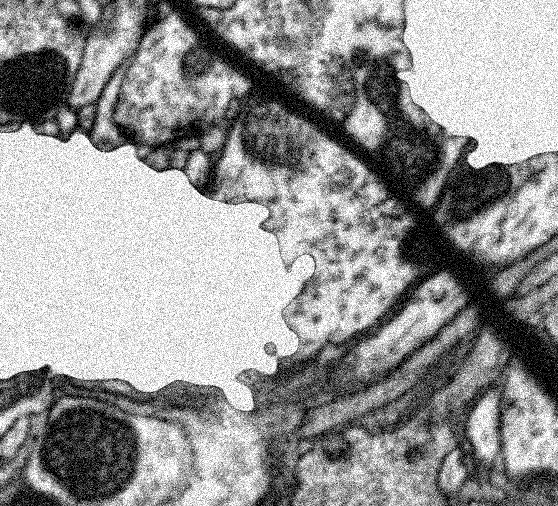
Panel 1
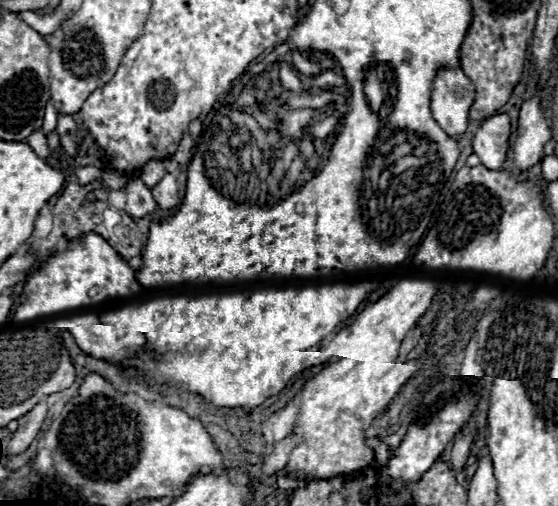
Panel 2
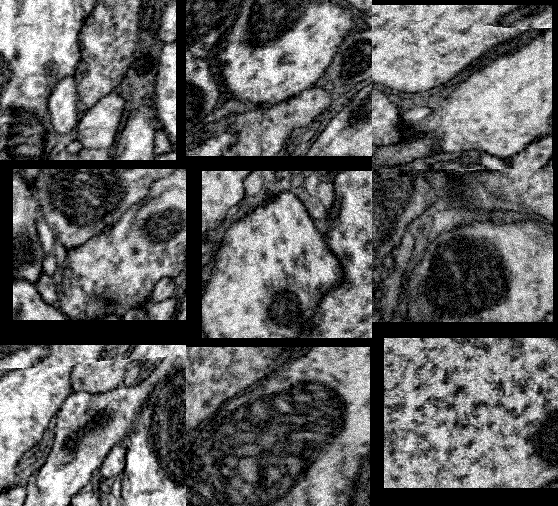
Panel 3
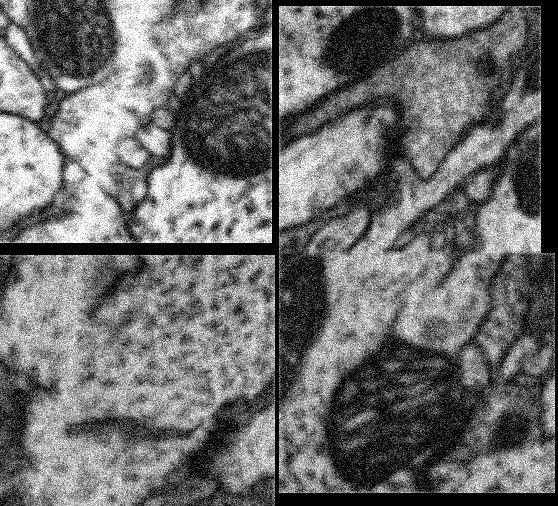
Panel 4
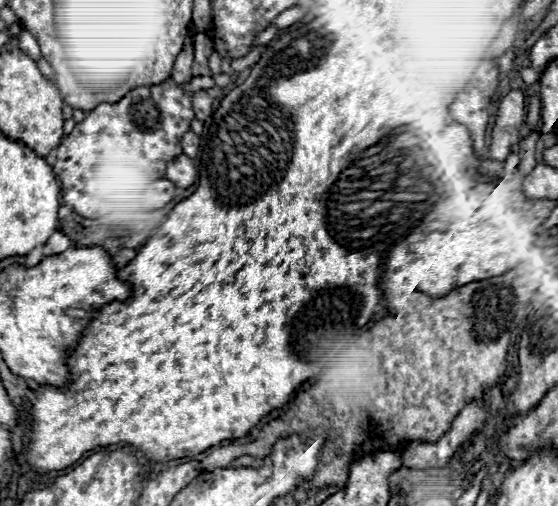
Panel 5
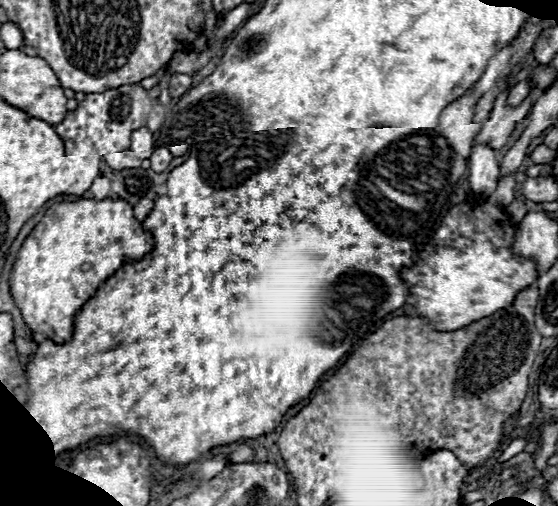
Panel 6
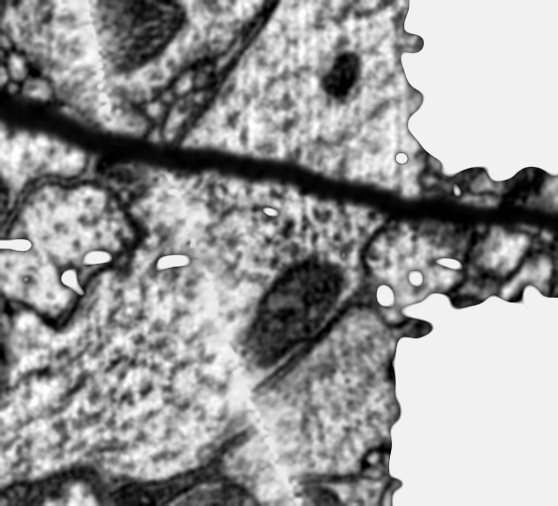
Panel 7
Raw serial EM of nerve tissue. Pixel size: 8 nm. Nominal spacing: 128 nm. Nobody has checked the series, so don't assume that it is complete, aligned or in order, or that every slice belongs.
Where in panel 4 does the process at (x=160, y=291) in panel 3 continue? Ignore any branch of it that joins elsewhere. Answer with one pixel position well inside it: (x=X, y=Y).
(x=163, y=118)

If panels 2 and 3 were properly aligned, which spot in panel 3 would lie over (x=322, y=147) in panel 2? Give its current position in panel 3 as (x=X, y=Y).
(x=321, y=455)

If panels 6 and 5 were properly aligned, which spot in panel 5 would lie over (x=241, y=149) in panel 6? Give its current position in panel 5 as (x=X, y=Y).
(x=244, y=172)

